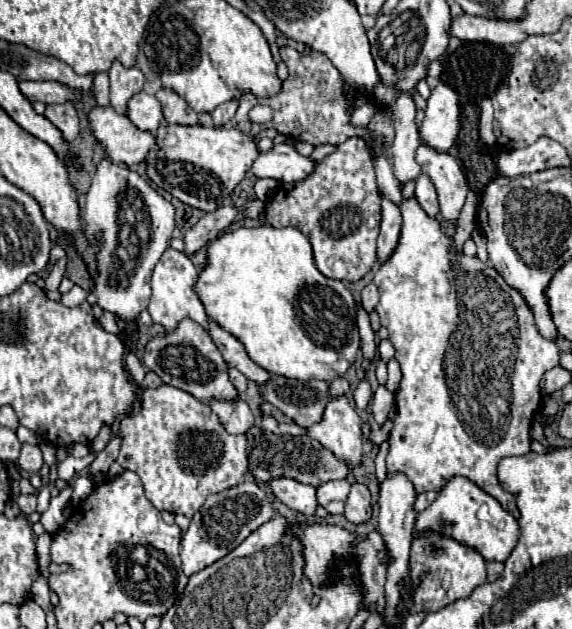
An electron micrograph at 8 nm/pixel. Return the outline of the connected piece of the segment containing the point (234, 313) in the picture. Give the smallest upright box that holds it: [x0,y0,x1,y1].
[195,223,359,381]

